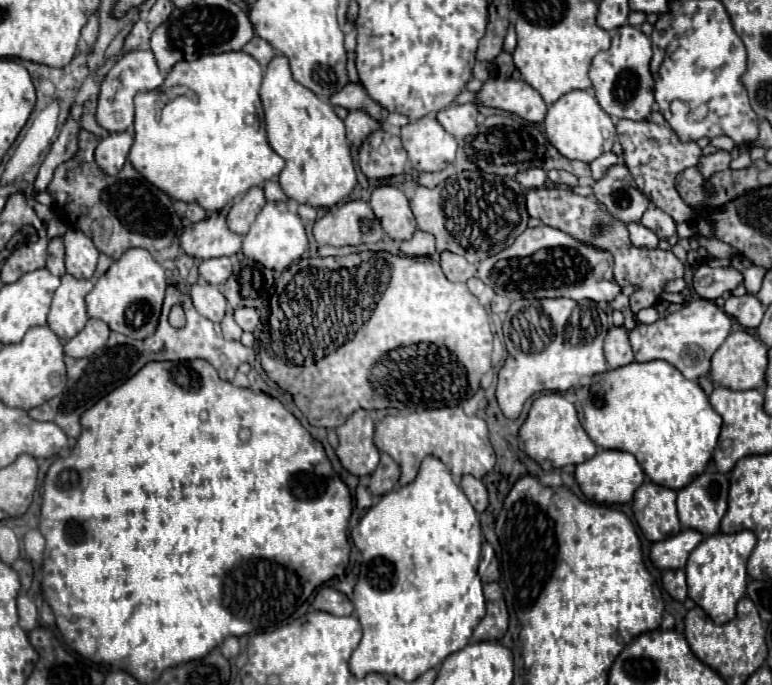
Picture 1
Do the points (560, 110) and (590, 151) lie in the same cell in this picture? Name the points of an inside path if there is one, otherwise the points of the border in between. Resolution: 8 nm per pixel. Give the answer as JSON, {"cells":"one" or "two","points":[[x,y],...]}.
{"cells":"one","points":[[581,145]]}

